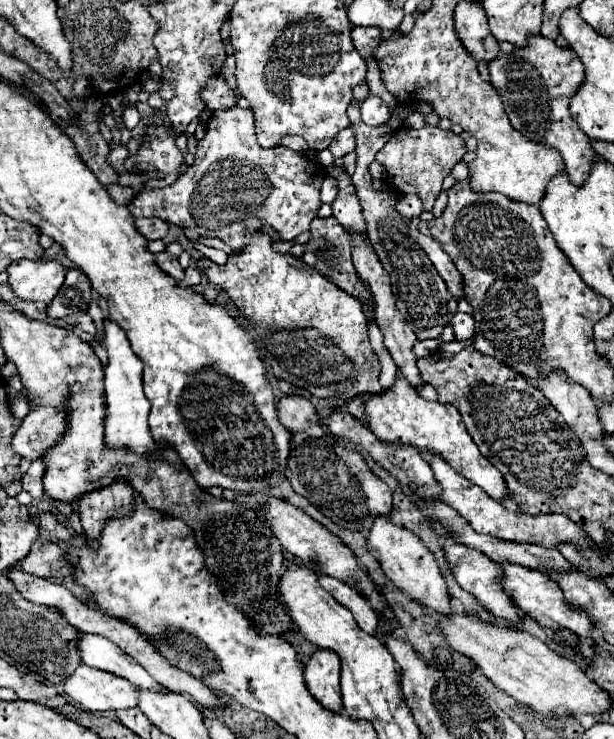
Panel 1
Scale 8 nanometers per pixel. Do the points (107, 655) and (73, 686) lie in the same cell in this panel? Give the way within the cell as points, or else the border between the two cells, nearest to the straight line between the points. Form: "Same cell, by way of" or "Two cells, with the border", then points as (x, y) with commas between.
Two cells, with the border (82, 664), (107, 671), (118, 677), (123, 677), (135, 686)

